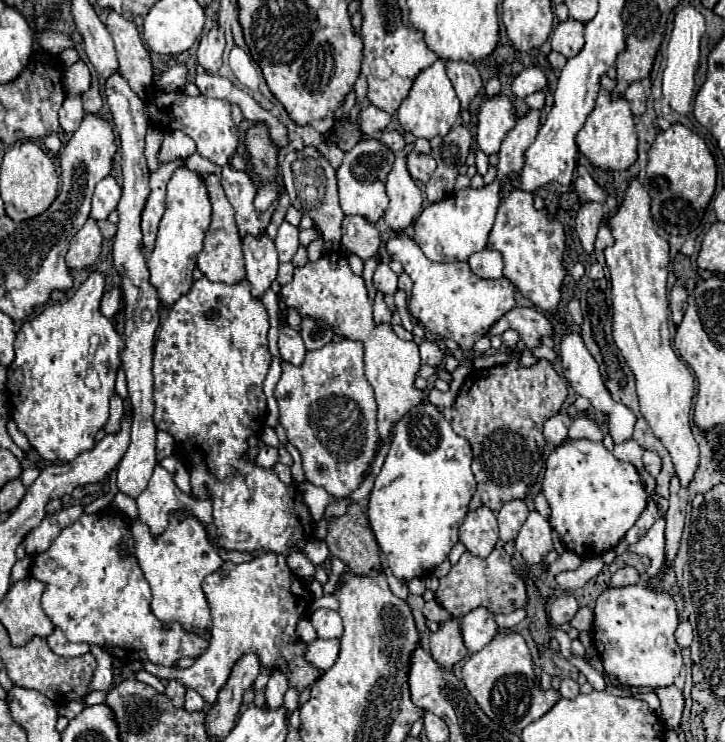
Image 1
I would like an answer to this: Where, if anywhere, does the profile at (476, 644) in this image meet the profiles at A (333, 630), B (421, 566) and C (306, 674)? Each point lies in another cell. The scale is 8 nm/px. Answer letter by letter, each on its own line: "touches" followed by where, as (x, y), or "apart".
A: apart
B: apart
C: apart

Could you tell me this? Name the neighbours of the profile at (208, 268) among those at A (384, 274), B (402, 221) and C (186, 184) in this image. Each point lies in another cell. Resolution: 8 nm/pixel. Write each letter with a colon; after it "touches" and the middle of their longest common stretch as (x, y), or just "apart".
A: apart
B: apart
C: touches (210, 220)

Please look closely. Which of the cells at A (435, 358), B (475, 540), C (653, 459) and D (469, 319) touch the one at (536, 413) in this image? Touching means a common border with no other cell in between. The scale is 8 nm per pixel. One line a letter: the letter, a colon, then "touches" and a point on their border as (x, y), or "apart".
A: apart
B: touches (485, 506)
C: apart
D: apart

